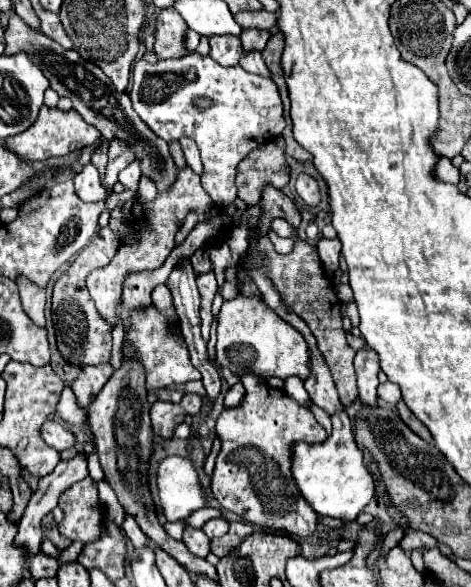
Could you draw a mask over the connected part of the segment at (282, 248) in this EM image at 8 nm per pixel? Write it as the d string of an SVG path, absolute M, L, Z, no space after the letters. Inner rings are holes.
M269 229L267 235L273 246L275 246L277 254L283 254L285 256L285 254L291 254L293 252L293 248L295 248L295 237L281 238L272 229Z

